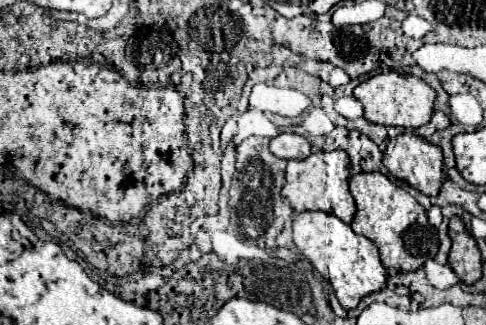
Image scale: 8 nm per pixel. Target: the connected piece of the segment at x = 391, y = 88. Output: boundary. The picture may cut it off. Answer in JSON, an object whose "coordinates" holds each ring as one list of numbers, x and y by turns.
{"coordinates":[[382,72,364,82,360,82,352,96,362,102,364,118,382,126,402,126,406,130,416,130,430,122,434,112,436,92,418,76,398,74,398,72]]}

